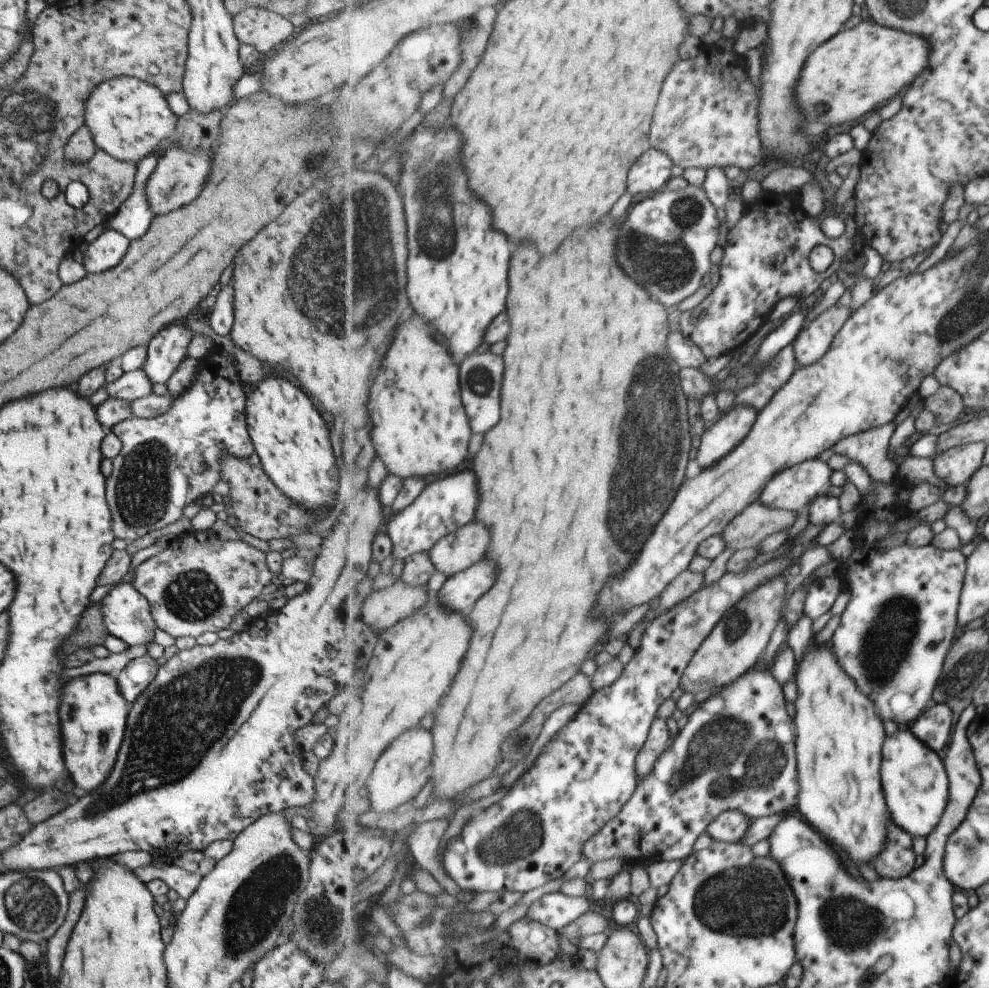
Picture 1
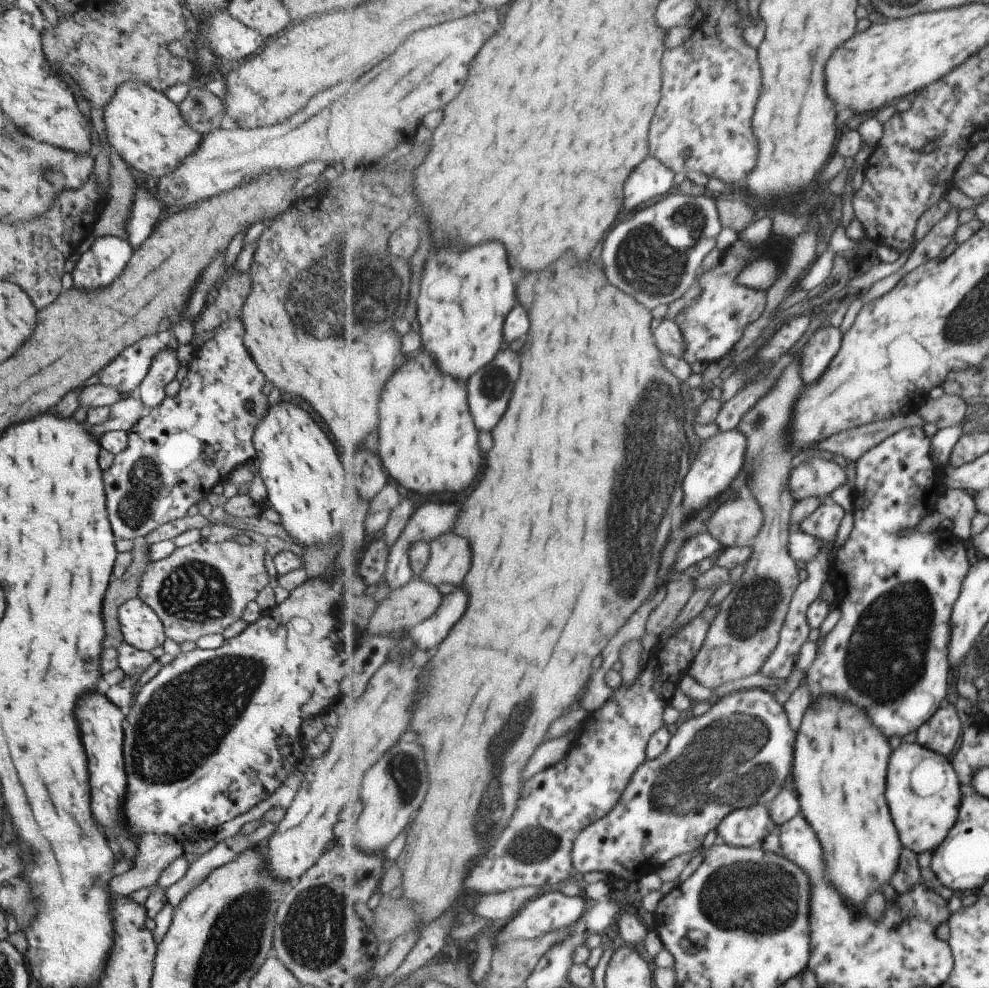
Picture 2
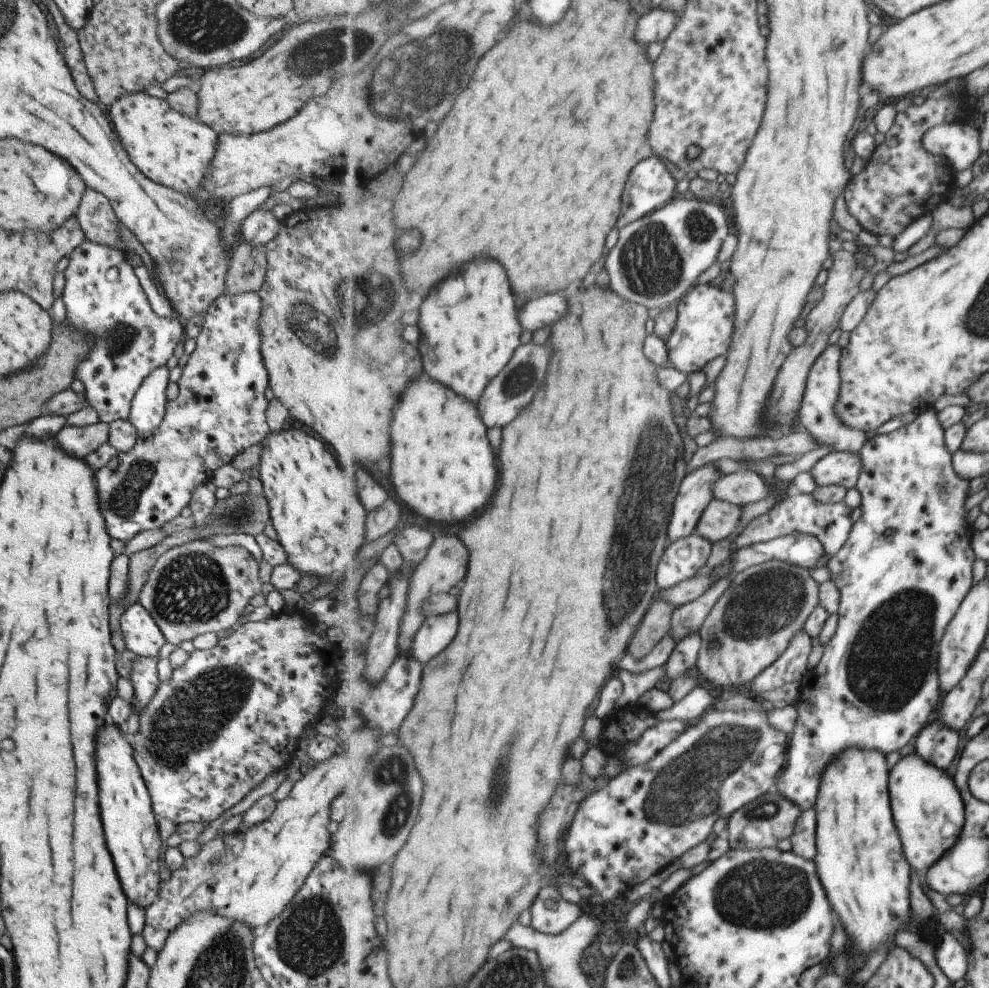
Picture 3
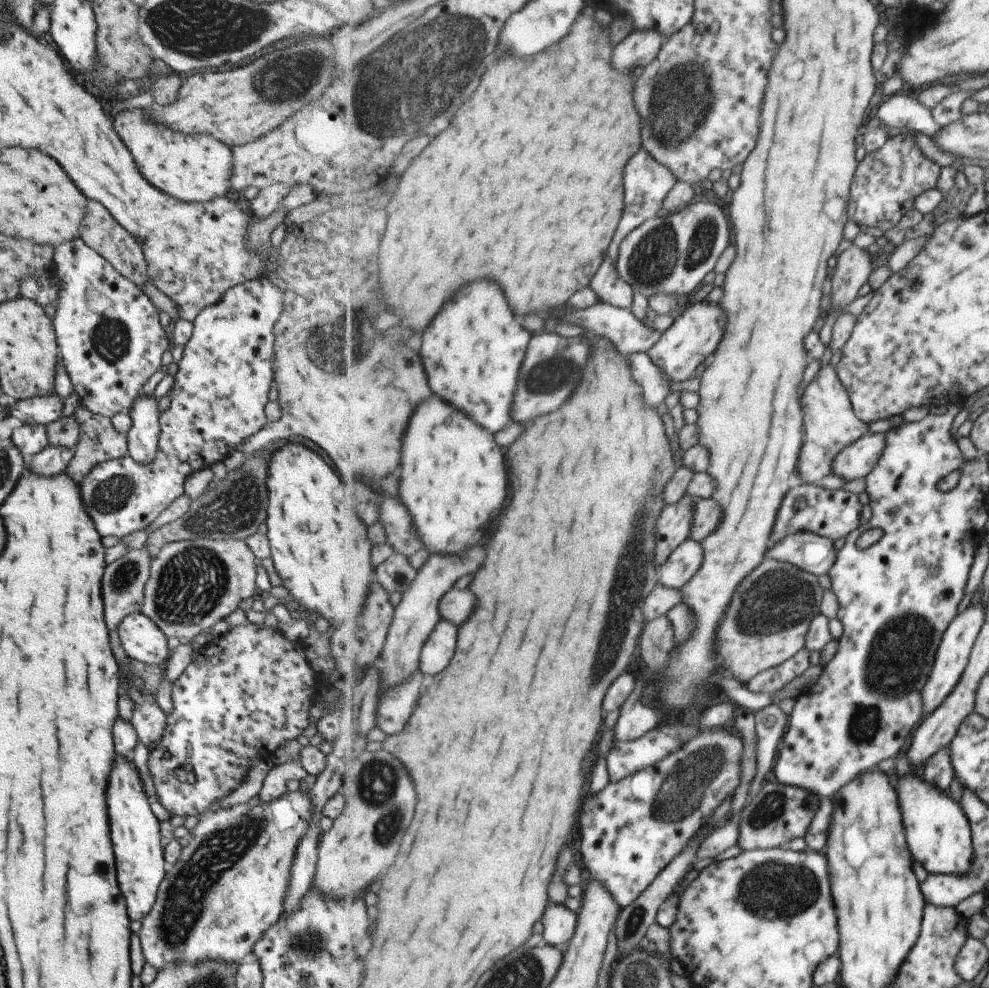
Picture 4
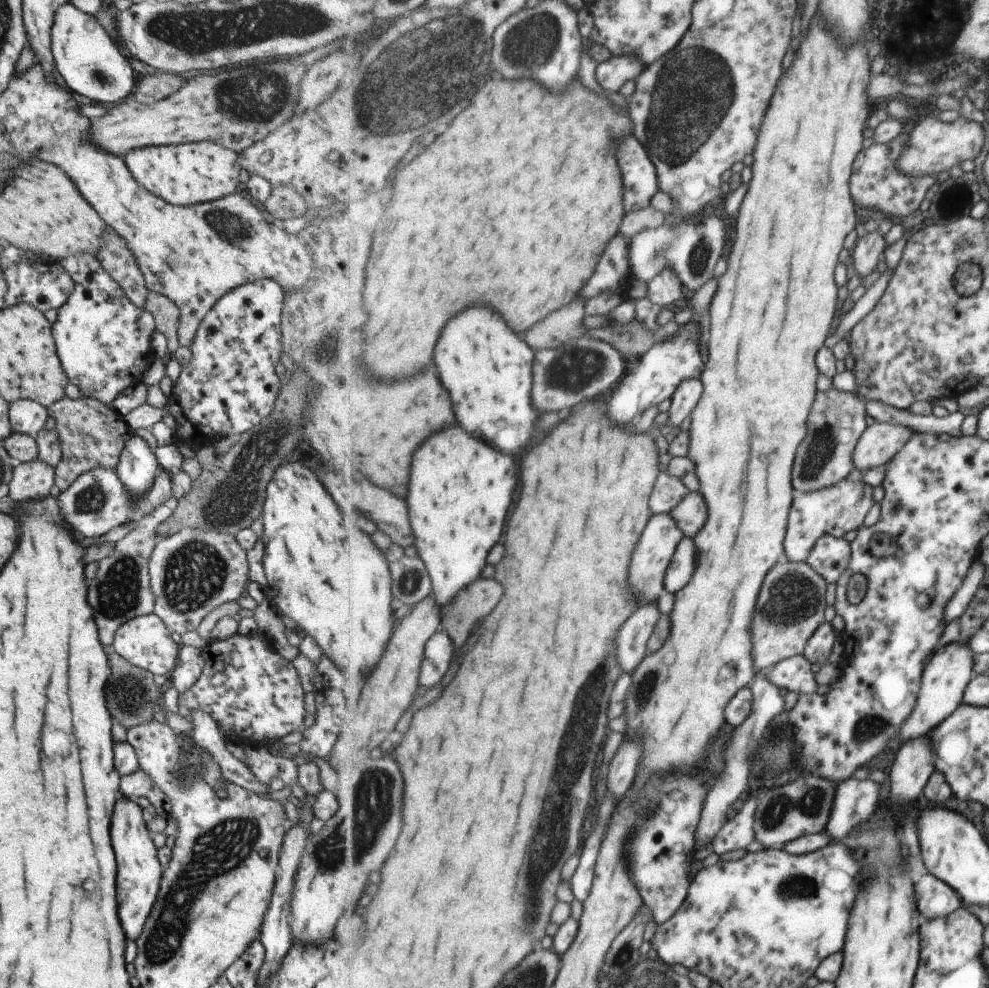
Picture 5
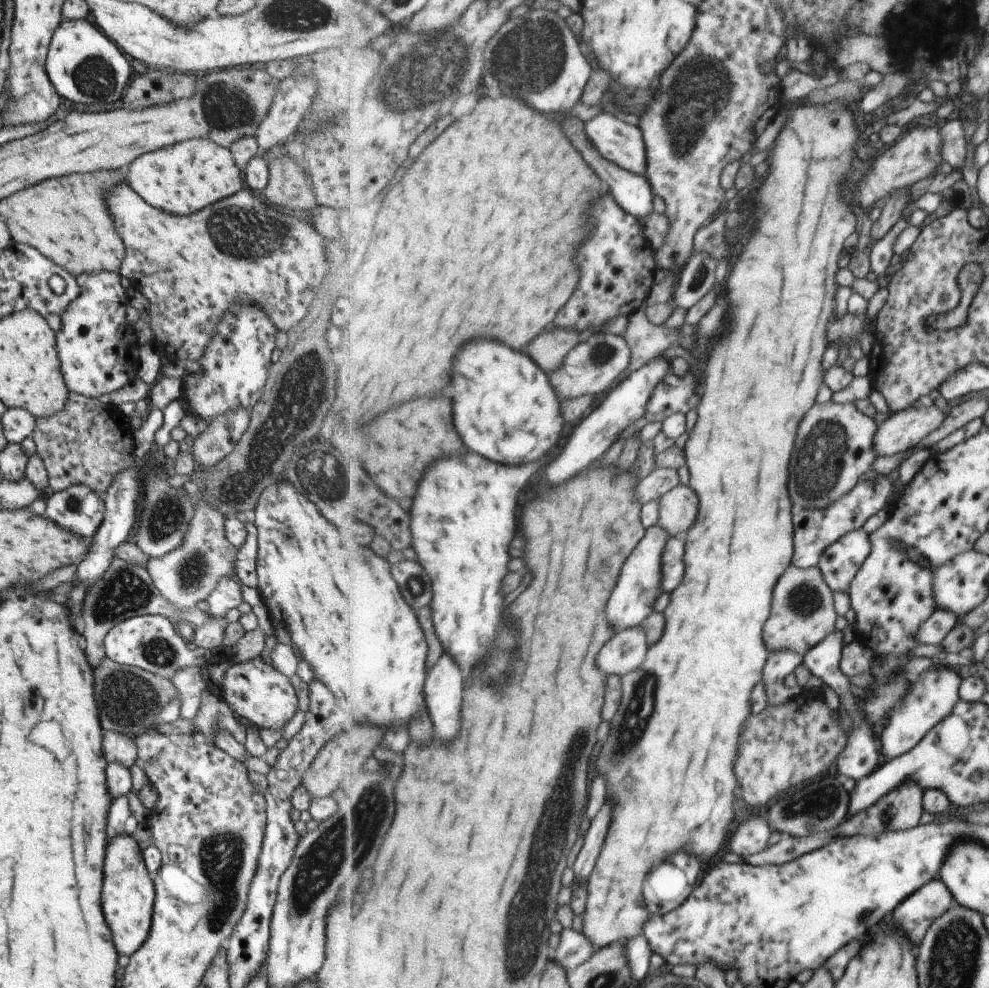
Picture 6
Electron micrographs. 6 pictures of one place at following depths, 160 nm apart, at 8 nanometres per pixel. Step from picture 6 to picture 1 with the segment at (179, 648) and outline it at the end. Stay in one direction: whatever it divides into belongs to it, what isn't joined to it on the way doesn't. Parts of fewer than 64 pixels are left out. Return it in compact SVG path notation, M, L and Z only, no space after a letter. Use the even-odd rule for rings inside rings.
M132 581L109 588L99 604L100 617L109 635L122 640L126 646L151 642L156 626L149 603Z

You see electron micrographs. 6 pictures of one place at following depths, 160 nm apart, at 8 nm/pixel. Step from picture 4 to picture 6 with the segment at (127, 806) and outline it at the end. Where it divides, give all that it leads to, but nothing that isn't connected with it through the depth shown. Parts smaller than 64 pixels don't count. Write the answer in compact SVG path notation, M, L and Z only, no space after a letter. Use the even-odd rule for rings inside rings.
M117 834L106 844L103 858L101 908L117 952L129 956L147 938L154 903L154 884L145 870L141 850L127 834Z

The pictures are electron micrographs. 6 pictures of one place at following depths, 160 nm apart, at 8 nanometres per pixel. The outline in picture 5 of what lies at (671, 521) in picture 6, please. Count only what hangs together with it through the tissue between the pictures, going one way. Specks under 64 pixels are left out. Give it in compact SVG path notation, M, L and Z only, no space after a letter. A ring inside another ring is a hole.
M691 492L672 510L681 530L687 537L697 536L707 522L707 502L699 492Z

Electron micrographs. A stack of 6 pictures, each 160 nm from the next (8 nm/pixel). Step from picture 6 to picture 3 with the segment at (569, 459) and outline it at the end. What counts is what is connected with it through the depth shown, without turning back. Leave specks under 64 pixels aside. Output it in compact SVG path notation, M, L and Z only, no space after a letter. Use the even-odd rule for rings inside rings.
M710 283L697 285L676 304L678 321L672 335L666 340L672 366L691 374L703 370L717 356L725 356L735 332L735 298L733 292Z

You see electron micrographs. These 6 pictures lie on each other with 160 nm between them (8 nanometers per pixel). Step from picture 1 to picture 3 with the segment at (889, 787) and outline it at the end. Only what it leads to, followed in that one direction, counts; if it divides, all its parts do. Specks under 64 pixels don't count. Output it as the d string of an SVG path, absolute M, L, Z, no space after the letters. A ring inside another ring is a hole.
M916 750L900 758L891 772L893 812L905 844L905 856L909 856L913 870L924 873L960 838L966 821L964 798L955 776L949 776L945 769L926 761Z

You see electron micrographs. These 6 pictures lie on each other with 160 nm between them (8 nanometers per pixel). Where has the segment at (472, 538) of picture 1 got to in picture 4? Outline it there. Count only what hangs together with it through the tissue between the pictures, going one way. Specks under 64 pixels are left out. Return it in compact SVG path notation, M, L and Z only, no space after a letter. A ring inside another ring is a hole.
M473 546L463 556L461 554L435 553L418 569L414 583L396 606L394 619L391 623L388 635L382 650L379 668L382 670L384 688L380 698L399 682L406 681L419 668L419 658L430 634L435 630L442 619L440 602L446 592L449 592L459 578L475 574L479 566L485 562L487 552L485 546Z

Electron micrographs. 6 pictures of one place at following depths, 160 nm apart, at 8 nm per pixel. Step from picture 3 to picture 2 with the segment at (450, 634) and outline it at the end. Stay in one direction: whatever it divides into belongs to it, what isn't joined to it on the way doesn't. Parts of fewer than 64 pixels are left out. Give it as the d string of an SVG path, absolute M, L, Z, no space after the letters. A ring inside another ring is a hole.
M457 588L444 596L441 606L425 622L409 630L409 636L417 642L421 650L429 651L431 646L437 646L443 638L447 638L449 630L461 620L467 612L469 594L463 588Z

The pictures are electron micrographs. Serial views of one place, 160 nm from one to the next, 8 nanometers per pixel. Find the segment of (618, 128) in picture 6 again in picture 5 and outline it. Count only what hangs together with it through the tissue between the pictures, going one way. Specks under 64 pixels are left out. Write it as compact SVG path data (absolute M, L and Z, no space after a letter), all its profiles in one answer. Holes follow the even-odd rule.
M630 132L630 136L620 144L621 152L618 152L621 158L621 168L624 173L624 209L627 213L638 211L652 206L653 197L659 192L660 184L658 172L651 154L647 147Z

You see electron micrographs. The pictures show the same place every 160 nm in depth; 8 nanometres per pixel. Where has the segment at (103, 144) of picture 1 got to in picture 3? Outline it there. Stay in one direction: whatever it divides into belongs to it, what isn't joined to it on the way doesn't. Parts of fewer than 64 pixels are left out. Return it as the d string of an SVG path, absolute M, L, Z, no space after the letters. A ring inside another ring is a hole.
M145 91L122 94L109 105L109 118L113 122L113 130L117 135L123 150L143 176L157 184L163 184L167 188L185 194L199 188L201 178L208 171L209 163L214 156L217 133L202 122L191 118L175 109L172 109L165 99L160 99Z

